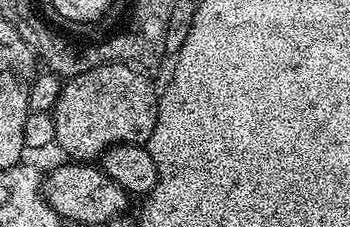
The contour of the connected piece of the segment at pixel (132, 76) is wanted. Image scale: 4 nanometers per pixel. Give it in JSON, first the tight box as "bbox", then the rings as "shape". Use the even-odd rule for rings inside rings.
{"bbox":[51,63,158,161],"shape":[[[110,63],[69,78],[51,112],[56,130],[55,146],[61,147],[68,154],[65,156],[69,160],[96,161],[103,156],[104,152],[119,143],[147,144],[150,133],[156,131],[158,91],[157,88],[152,88],[152,83],[146,76],[148,75],[141,73],[135,66],[126,63]]]}

